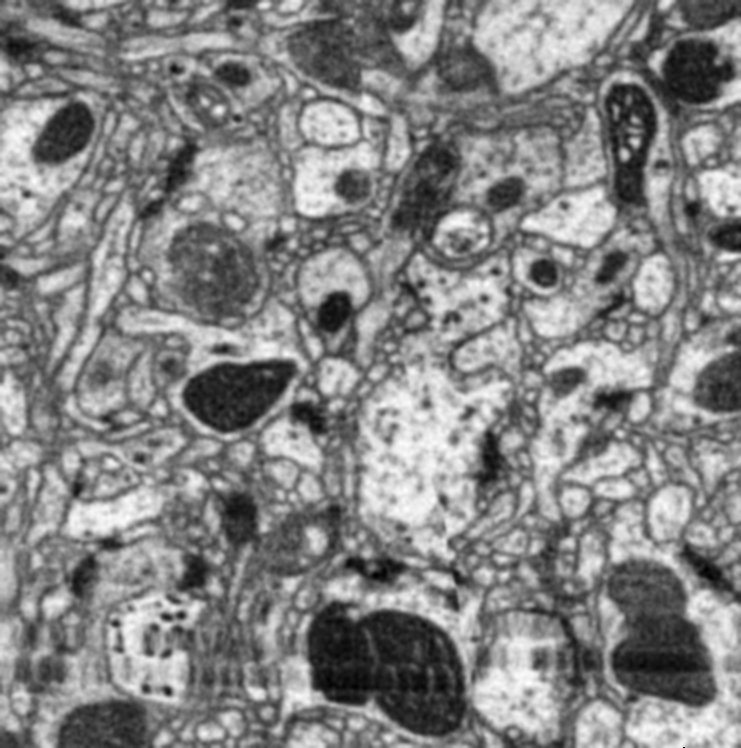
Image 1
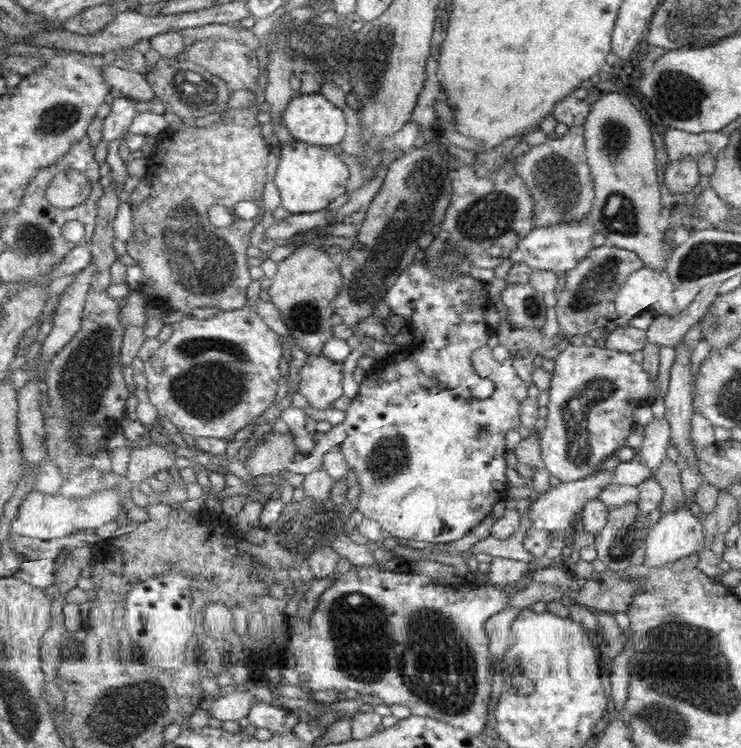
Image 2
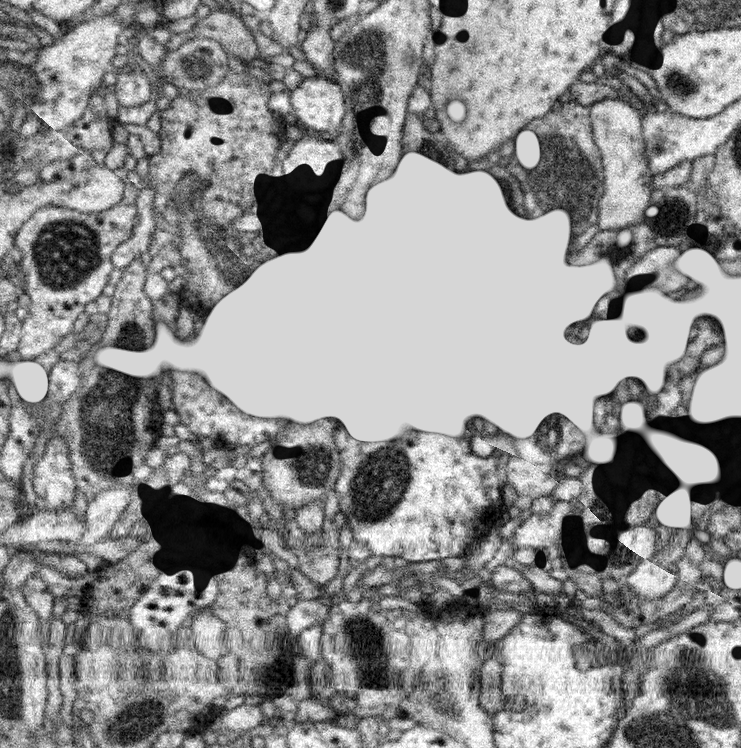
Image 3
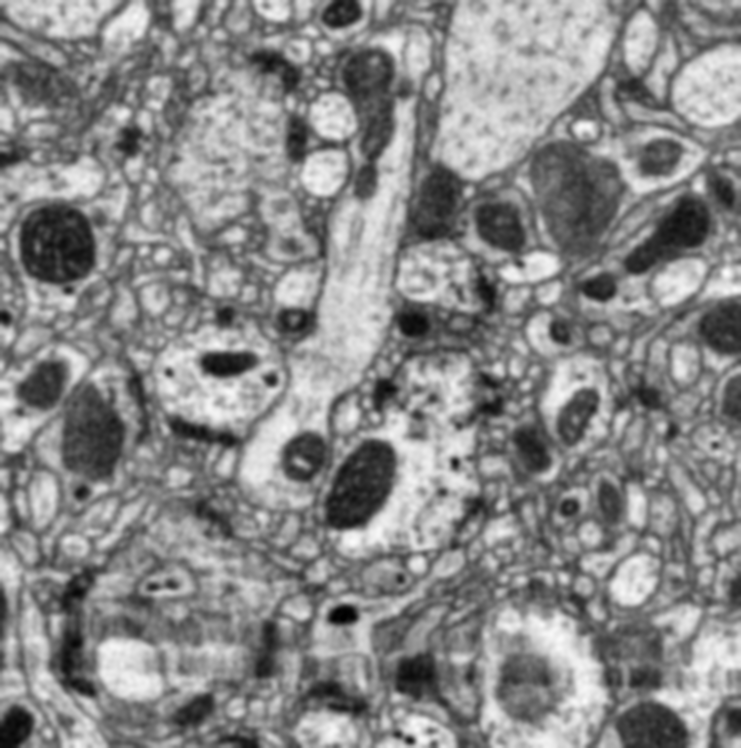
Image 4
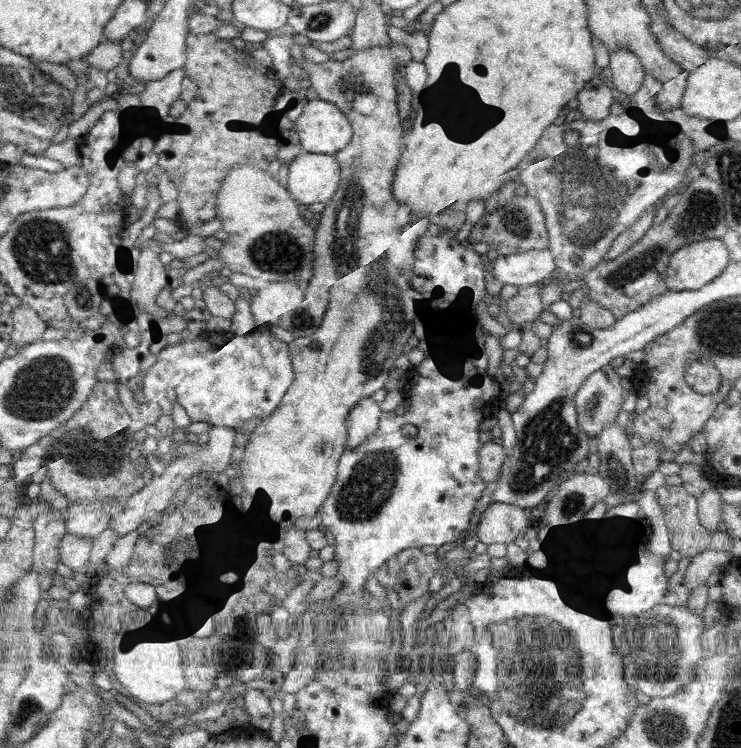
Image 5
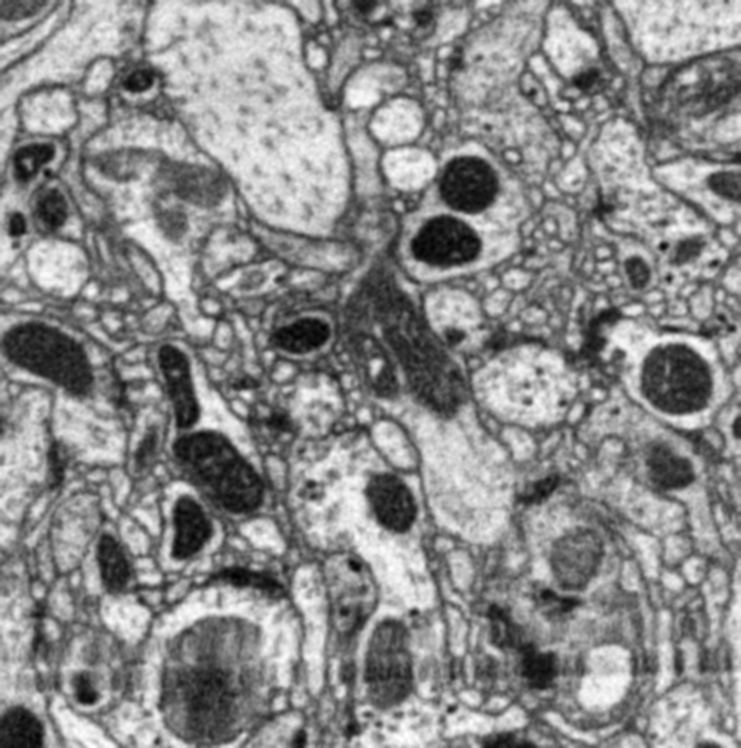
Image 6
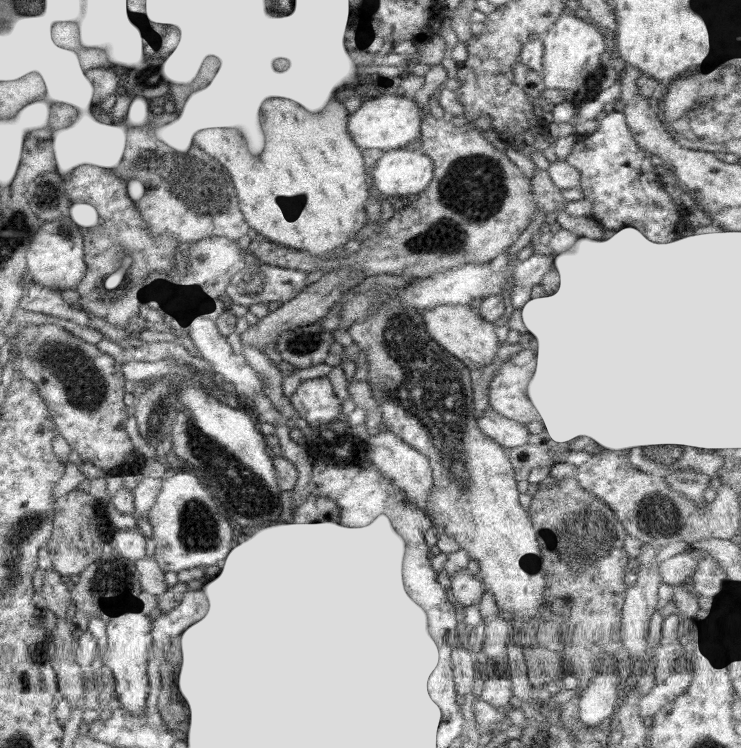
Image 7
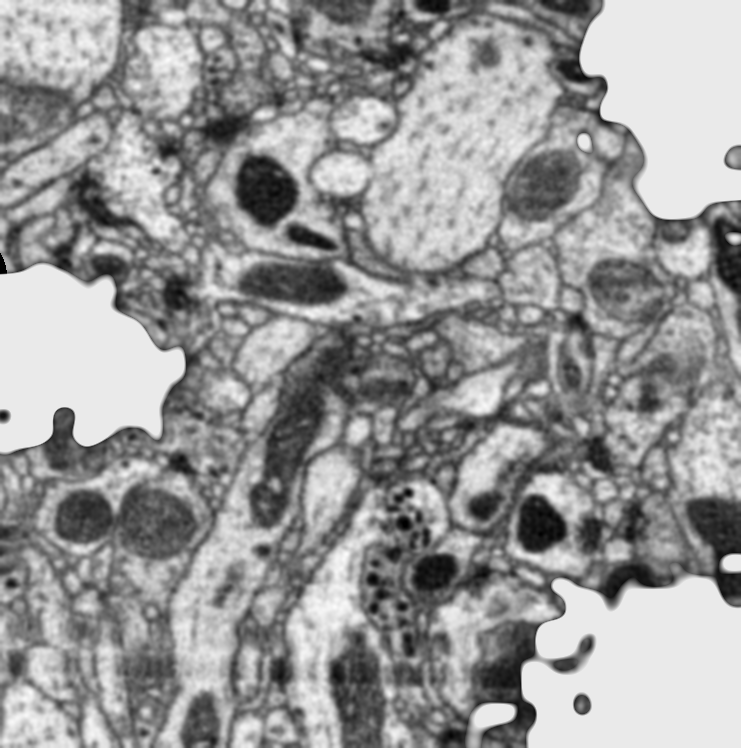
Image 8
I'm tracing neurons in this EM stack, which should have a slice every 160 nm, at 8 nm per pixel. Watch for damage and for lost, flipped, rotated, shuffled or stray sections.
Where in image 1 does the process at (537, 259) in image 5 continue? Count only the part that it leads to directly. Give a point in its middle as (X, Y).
(584, 219)

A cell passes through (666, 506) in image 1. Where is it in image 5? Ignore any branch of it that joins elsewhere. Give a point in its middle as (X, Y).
(643, 586)

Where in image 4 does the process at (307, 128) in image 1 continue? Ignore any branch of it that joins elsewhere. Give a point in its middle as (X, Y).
(333, 117)

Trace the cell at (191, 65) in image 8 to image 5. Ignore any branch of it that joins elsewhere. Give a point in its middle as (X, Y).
(165, 50)

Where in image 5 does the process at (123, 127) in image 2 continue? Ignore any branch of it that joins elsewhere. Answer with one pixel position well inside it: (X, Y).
(157, 98)

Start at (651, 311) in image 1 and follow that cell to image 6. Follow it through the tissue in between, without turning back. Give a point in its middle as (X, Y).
(58, 267)

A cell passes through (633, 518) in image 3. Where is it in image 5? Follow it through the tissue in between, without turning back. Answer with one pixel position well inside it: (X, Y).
(688, 538)

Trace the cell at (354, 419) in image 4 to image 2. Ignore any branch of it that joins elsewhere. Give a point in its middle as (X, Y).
(321, 379)

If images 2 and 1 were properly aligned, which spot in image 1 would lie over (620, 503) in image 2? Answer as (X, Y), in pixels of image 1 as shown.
(602, 495)

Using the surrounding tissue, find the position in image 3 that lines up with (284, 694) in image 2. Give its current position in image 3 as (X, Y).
(282, 710)

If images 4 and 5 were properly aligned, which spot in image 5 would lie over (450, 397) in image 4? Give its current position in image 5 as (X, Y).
(463, 389)

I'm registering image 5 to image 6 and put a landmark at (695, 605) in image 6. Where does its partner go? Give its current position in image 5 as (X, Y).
(58, 597)

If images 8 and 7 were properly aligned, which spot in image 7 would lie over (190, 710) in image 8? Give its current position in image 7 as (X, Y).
(550, 710)

